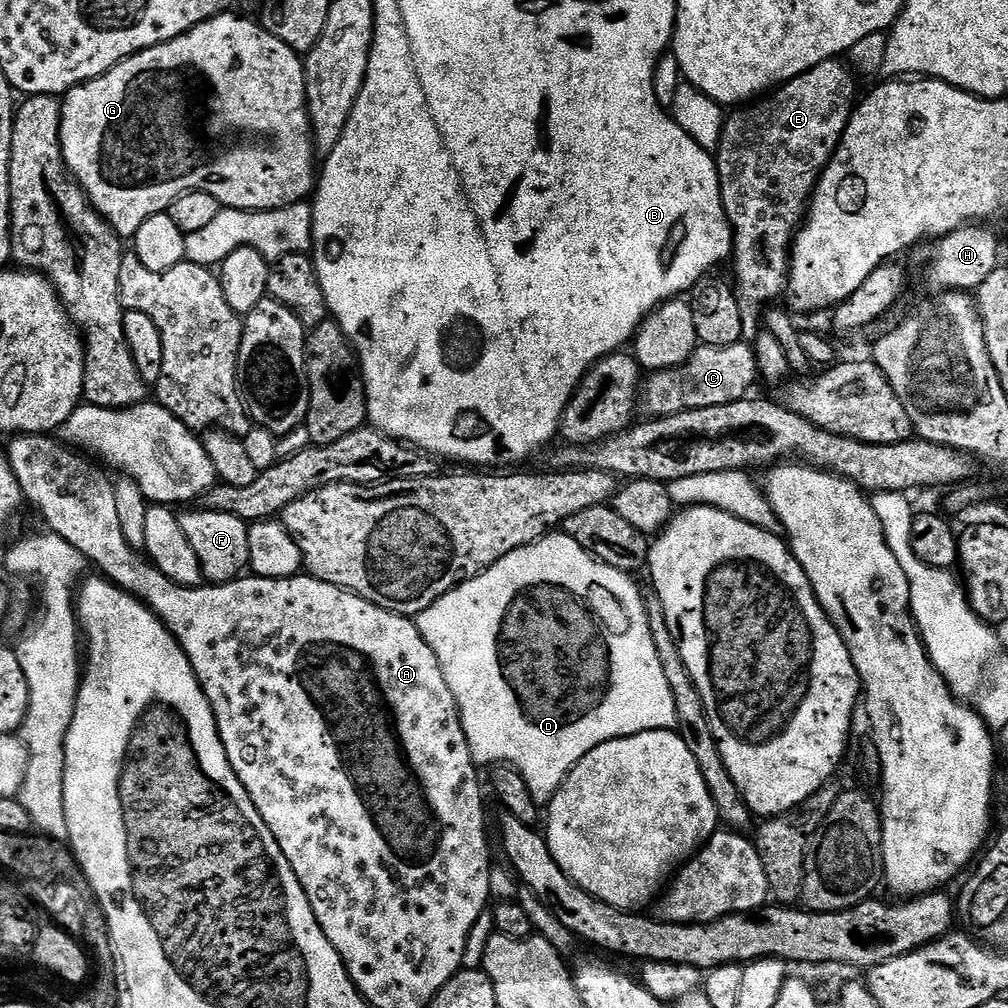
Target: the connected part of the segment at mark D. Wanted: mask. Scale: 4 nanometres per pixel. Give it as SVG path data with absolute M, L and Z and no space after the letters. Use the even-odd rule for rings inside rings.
M549 534L524 548L516 548L489 568L485 568L473 580L451 588L445 596L438 598L438 602L434 602L415 617L416 628L422 638L426 638L430 650L434 650L438 666L446 678L446 686L450 686L450 694L454 694L456 709L460 712L460 721L473 760L480 766L511 764L520 771L522 778L526 778L530 794L541 806L551 801L552 795L560 789L570 770L574 770L574 766L578 766L578 762L582 762L582 758L586 758L590 750L617 740L620 736L676 728L674 694L670 694L670 685L666 683L666 670L662 670L662 662L658 662L658 650L654 650L654 638L650 634L650 622L644 609L644 596L631 579L633 577L629 573L596 559L591 552L578 546L574 538L563 534Z

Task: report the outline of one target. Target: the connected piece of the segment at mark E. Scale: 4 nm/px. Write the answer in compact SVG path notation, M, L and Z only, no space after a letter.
M839 59L827 60L806 70L801 76L787 80L755 102L737 107L733 111L736 113L733 116L731 113L724 121L722 138L716 147L714 159L720 175L722 202L732 227L730 260L736 271L734 291L740 298L745 333L755 333L756 323L757 326L761 323L766 305L779 301L776 299L779 296L781 299L787 293L792 241L806 219L816 183L836 153L852 110L858 103L855 78L853 69L847 63Z

